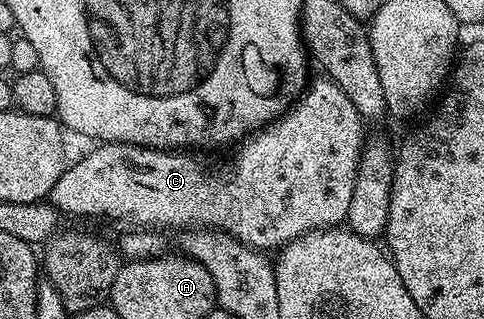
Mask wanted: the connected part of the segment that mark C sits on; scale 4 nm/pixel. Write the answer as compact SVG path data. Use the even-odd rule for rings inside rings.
M328 76L320 77L308 83L305 93L280 118L248 135L236 147L233 162L204 166L189 155L192 153L177 148L156 150L126 142L101 142L74 166L73 163L66 165L47 201L65 216L122 218L125 222L137 222L133 224L141 228L177 226L178 231L190 228L222 230L262 252L276 251L312 230L342 225L351 208L351 192L355 192L361 151L367 145L366 123L347 92Z

